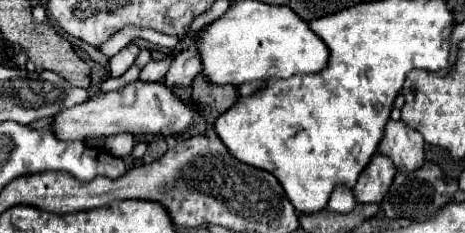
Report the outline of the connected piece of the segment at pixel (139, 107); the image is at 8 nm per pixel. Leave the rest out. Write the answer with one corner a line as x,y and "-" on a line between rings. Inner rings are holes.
135,81
121,91
97,93
81,105
59,111
53,117
51,129
55,131
55,137
63,141
85,141
89,137
109,137
125,131
133,135
151,133
167,137
171,133
181,133
187,127
187,123
191,123
195,117
201,117
199,109
195,109
189,101
181,101
165,85

